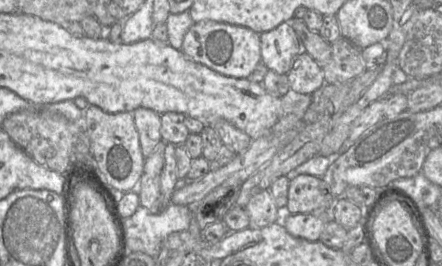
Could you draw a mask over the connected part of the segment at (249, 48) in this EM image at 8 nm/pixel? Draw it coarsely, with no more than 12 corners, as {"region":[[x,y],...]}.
{"region":[[212,20],[194,23],[181,51],[213,71],[248,78],[260,34]]}

